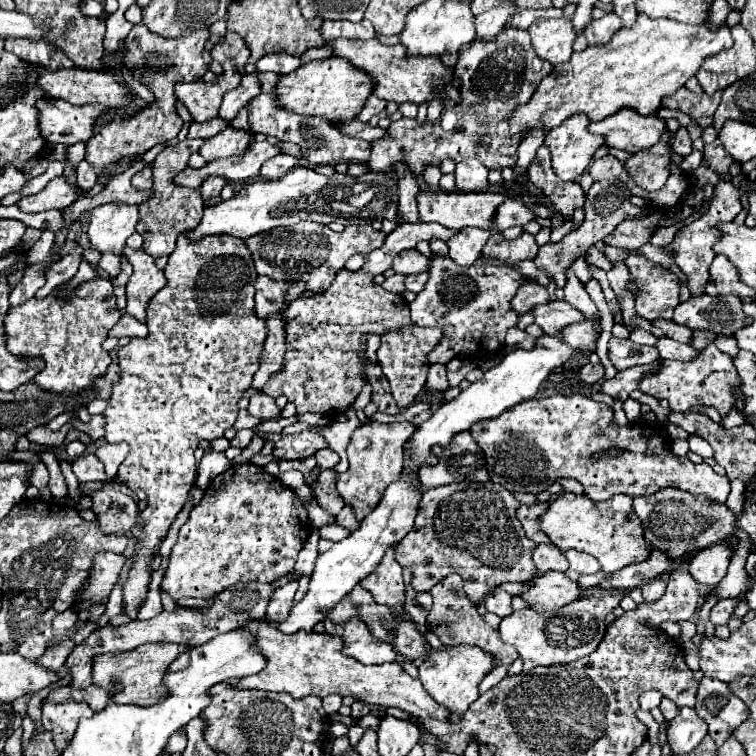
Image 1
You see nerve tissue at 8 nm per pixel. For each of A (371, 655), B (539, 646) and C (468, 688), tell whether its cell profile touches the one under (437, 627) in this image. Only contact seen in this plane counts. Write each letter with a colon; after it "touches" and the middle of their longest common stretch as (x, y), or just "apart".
A: apart
B: touches (507, 643)
C: touches (477, 646)

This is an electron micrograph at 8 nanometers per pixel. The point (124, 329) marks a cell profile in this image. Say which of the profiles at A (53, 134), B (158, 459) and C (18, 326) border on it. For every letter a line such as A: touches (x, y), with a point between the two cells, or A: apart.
A: apart
B: touches (146, 334)
C: touches (114, 324)

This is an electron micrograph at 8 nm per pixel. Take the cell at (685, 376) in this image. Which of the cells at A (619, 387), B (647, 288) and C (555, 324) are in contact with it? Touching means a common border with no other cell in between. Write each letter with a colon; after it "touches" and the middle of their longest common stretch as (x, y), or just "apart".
A: touches (648, 374)
B: apart
C: apart

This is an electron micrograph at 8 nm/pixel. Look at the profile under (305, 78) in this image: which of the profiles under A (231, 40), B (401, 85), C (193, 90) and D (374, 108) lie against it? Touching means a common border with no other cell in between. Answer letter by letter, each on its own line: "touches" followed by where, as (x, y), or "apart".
A: apart
B: touches (357, 68)
C: apart
D: touches (363, 106)

